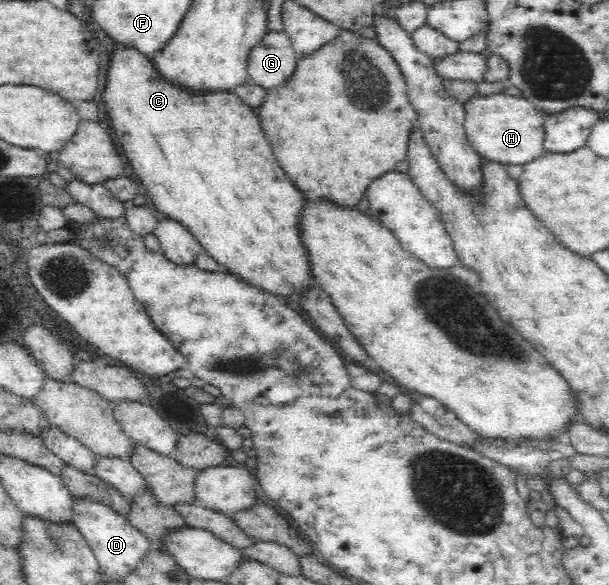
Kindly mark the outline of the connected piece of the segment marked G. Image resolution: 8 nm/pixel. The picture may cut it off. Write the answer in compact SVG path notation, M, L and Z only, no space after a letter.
M269 30L251 48L247 65L248 80L265 89L284 84L294 72L298 57L291 38L284 30Z

